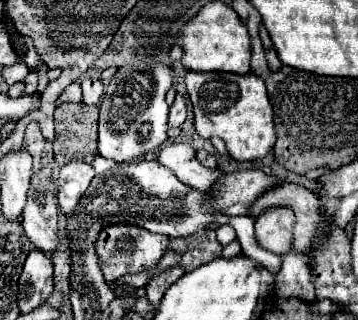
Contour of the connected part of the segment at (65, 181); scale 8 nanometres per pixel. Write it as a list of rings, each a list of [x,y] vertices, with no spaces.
[[[72,161],[60,169],[58,175],[58,203],[62,213],[72,213],[74,205],[80,201],[82,193],[88,189],[94,177],[94,169],[88,163]]]

